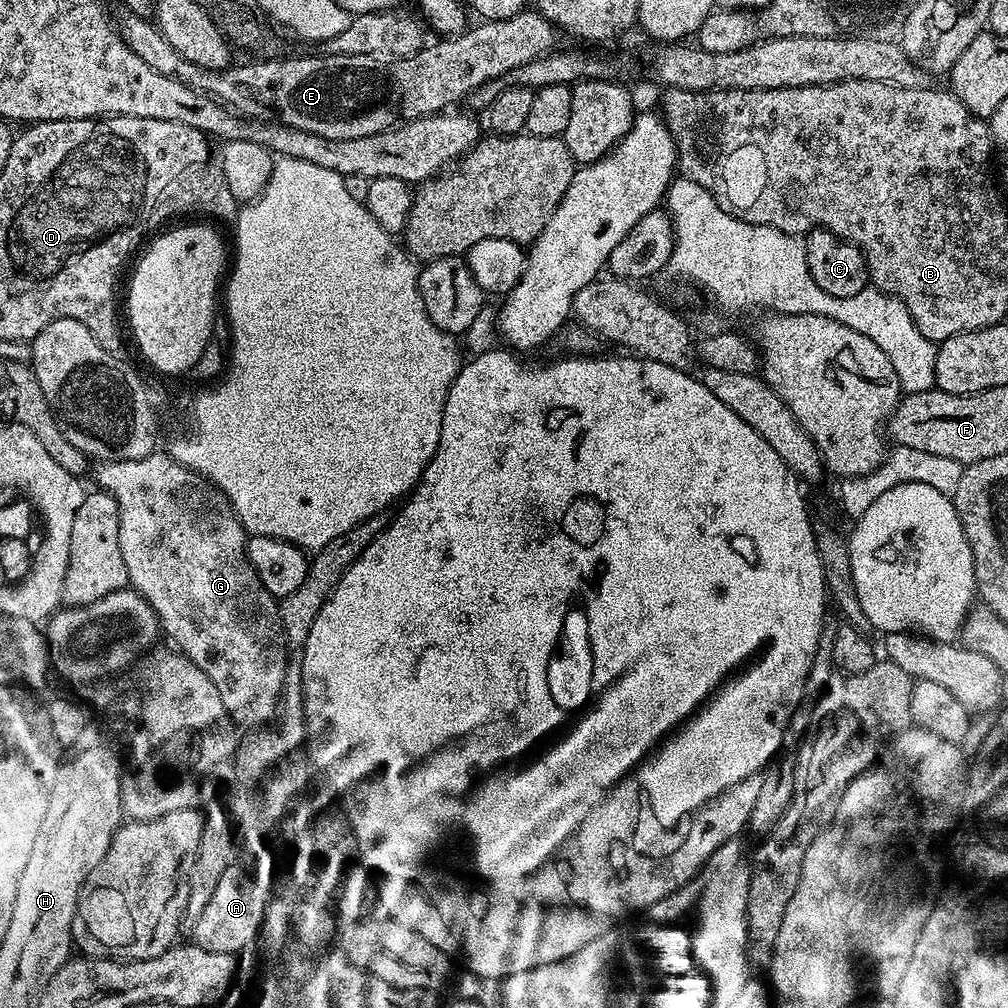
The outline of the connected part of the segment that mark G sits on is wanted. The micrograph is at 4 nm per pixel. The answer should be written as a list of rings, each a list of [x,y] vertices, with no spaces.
[[[157,450],[151,452],[146,458],[137,460],[105,460],[97,463],[96,480],[101,489],[111,492],[118,502],[118,546],[122,550],[122,562],[126,562],[128,571],[128,583],[133,592],[137,592],[152,607],[156,616],[160,619],[161,629],[173,640],[179,651],[188,659],[195,662],[198,670],[218,686],[218,694],[222,694],[222,706],[226,706],[228,716],[232,723],[241,729],[254,729],[267,725],[268,720],[276,716],[276,707],[280,704],[280,695],[284,692],[284,679],[288,676],[288,652],[286,641],[282,635],[282,629],[278,619],[278,600],[271,596],[262,586],[258,574],[253,570],[252,563],[248,560],[249,533],[244,533],[244,524],[239,515],[232,511],[227,496],[219,488],[213,488],[204,477],[192,472],[186,466],[182,466],[167,451]]]

